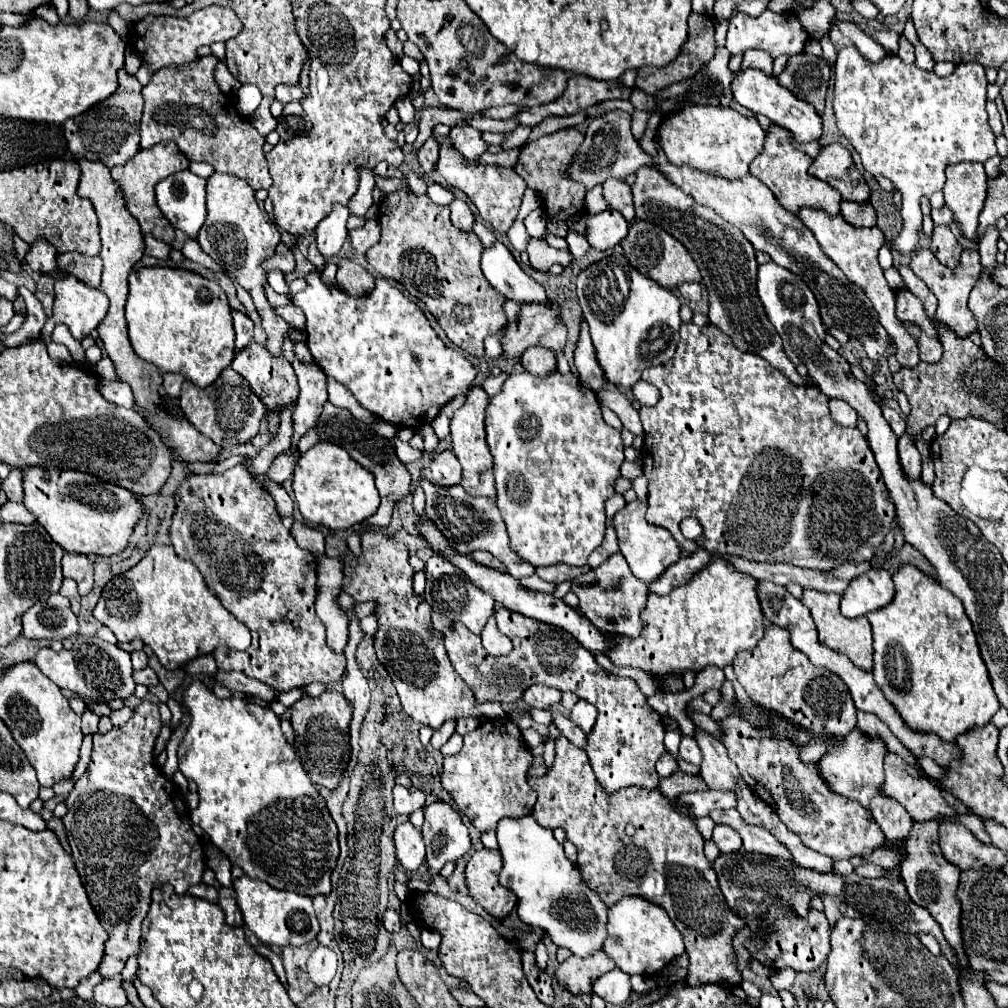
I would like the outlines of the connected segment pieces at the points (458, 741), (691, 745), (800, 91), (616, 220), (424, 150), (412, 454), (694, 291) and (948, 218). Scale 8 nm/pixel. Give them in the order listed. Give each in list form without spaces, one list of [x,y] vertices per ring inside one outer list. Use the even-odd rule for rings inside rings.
[[[454,734],[454,736],[440,748],[440,752],[442,752],[444,756],[452,756],[452,754],[460,752],[460,748],[462,748],[462,736],[460,736],[460,734]]]
[[[690,736],[682,738],[682,742],[680,742],[680,756],[682,756],[682,760],[686,760],[686,762],[690,762],[694,766],[702,764],[702,752],[698,752],[698,744]]]
[[[800,52],[790,56],[778,82],[798,98],[810,102],[816,112],[824,112],[824,100],[830,86],[830,62],[824,56]]]
[[[604,210],[586,216],[586,238],[594,250],[608,250],[622,242],[628,232],[628,222],[616,210]]]
[[[430,136],[426,140],[426,144],[420,148],[417,157],[423,170],[427,173],[432,172],[436,160],[438,160],[438,140],[434,136]],[[432,148],[434,148],[434,154],[432,154]]]
[[[396,438],[392,440],[394,442],[394,448],[398,452],[398,458],[404,462],[404,464],[412,464],[412,462],[418,462],[422,458],[422,452],[414,450],[410,444],[404,444],[404,442],[398,442]]]
[[[696,282],[680,284],[680,286],[678,286],[678,292],[680,292],[682,300],[688,302],[688,304],[696,304],[696,302],[702,300],[702,286],[696,284]]]
[[[940,208],[940,210],[932,210],[932,220],[934,224],[944,224],[944,226],[950,226],[954,222],[954,214],[950,212],[950,208]]]

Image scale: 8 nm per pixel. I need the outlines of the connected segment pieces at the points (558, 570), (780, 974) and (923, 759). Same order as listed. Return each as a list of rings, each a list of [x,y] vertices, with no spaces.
[[[556,564],[556,566],[550,566],[550,568],[536,568],[536,574],[546,580],[546,582],[552,582],[552,584],[560,584],[568,578],[578,578],[580,574],[586,574],[590,570],[590,566],[582,566],[582,568],[576,568],[576,566],[568,566],[568,564]]]
[[[792,968],[776,970],[776,972],[770,976],[770,980],[772,980],[772,986],[774,986],[776,990],[790,990],[792,984],[794,984],[794,980],[796,980],[796,972],[794,972]]]
[[[916,756],[916,758],[918,758],[918,763],[924,768],[928,776],[936,779],[942,779],[946,776],[944,769],[931,758],[926,756]]]

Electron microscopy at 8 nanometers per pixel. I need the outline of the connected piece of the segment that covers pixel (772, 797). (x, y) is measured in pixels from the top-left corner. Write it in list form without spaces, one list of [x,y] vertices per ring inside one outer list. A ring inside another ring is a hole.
[[[734,716],[718,720],[718,726],[722,744],[726,746],[730,760],[738,766],[742,780],[756,790],[770,808],[774,808],[778,818],[798,834],[808,848],[838,862],[854,856],[870,856],[884,842],[884,834],[870,812],[866,812],[862,804],[830,792],[816,774],[816,764],[802,764],[798,748],[790,742],[774,738],[770,732],[758,730]]]

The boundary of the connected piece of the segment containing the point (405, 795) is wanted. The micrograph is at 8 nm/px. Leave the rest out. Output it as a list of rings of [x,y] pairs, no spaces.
[[[394,786],[394,810],[398,814],[412,814],[414,810],[424,806],[424,792],[420,788],[404,788],[404,786]]]

